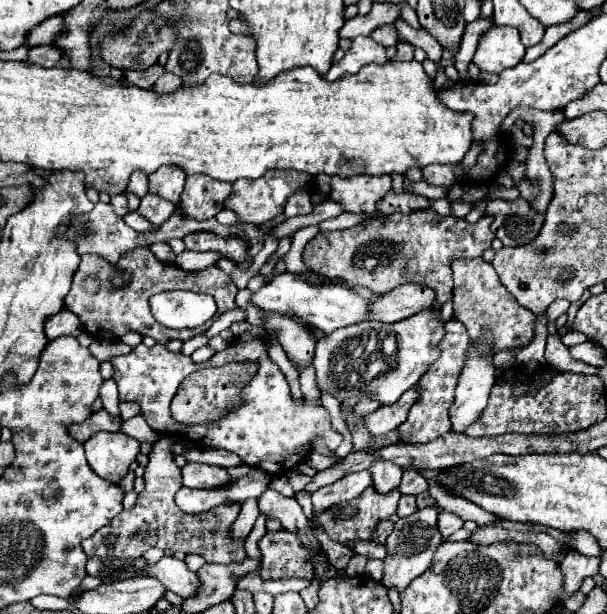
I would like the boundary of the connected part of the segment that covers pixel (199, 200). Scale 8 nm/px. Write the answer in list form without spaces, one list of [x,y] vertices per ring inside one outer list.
[[[187,176],[187,184],[181,194],[183,212],[193,220],[209,220],[225,208],[223,202],[229,194],[231,184],[209,180],[209,176]]]

